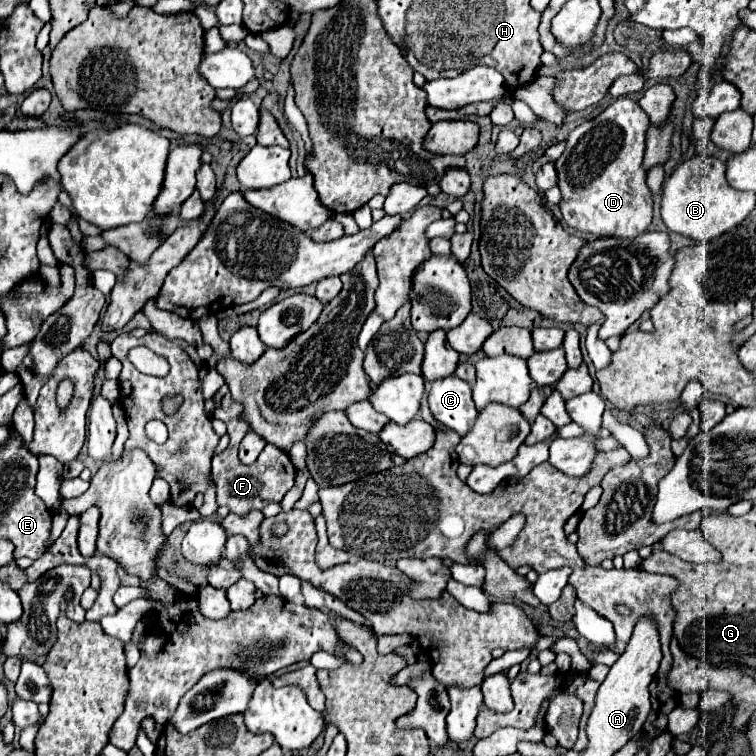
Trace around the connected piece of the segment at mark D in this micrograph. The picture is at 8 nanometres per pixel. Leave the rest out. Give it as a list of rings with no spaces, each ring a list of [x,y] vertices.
[[[618,98],[600,116],[582,122],[568,134],[566,148],[556,160],[556,172],[562,194],[560,210],[570,228],[608,238],[636,238],[648,230],[652,222],[652,192],[646,184],[646,170],[642,164],[646,150],[646,130],[648,114],[644,114],[640,104],[630,98]]]

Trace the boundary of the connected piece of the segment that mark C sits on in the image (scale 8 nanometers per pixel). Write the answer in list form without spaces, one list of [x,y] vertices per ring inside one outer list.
[[[448,376],[444,380],[432,382],[428,392],[428,404],[432,416],[460,436],[468,434],[478,414],[472,400],[470,384],[460,380],[458,376]]]

